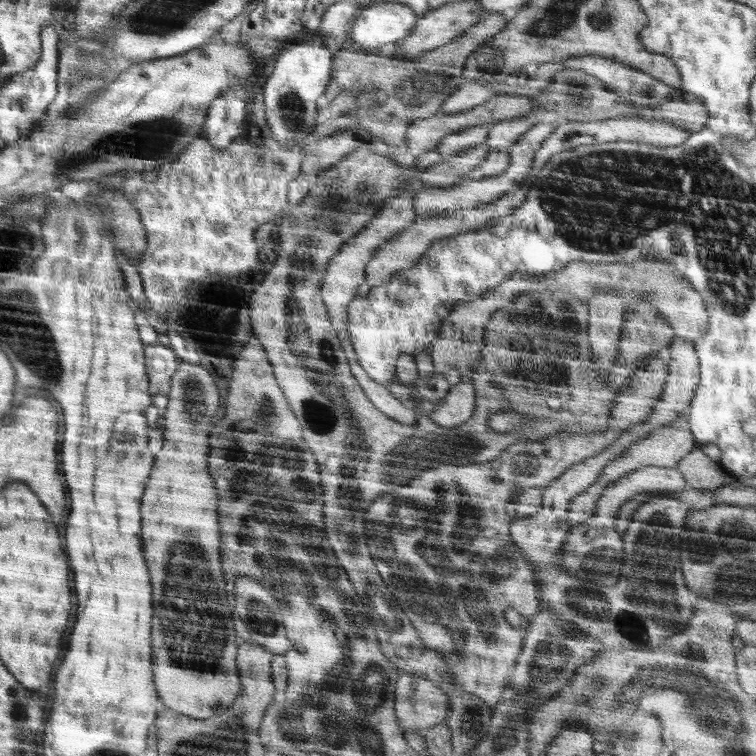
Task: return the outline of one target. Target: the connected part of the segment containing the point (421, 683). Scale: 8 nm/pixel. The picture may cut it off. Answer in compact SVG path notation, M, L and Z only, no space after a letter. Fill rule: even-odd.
M403 674L397 685L397 719L402 734L422 732L446 720L448 696L432 680Z

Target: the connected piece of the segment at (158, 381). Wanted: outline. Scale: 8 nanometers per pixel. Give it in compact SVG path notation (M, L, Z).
M164 339L157 344L145 344L145 362L150 362L149 386L154 386L154 406L163 410L169 401L171 378L180 358Z

